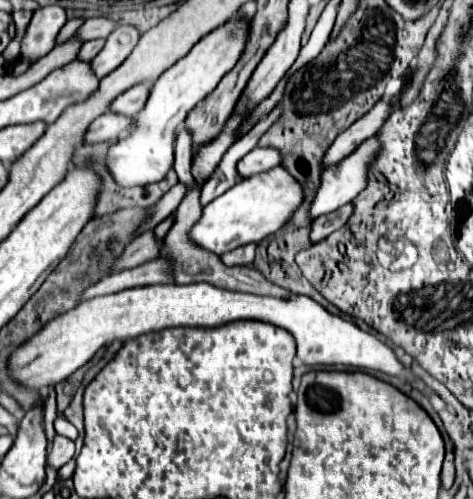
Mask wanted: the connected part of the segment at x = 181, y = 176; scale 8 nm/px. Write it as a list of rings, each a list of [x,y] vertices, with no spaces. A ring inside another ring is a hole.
[[[182,129],[176,137],[176,147],[174,147],[174,155],[176,155],[176,163],[174,163],[174,171],[178,175],[178,181],[184,185],[186,183],[186,197],[182,199],[182,203],[176,209],[176,221],[172,225],[172,229],[168,231],[166,239],[164,239],[164,249],[162,249],[162,257],[172,257],[174,261],[174,279],[178,285],[188,285],[188,283],[210,283],[210,285],[218,285],[220,289],[234,289],[240,293],[254,293],[254,295],[270,295],[270,297],[296,297],[292,293],[288,293],[288,289],[282,289],[270,281],[266,281],[256,269],[248,267],[248,265],[234,265],[228,267],[220,261],[220,257],[214,257],[214,253],[206,253],[206,249],[198,249],[198,245],[194,245],[194,241],[190,241],[190,229],[198,223],[198,217],[202,215],[202,205],[200,205],[200,187],[196,185],[190,165],[192,165],[192,153],[190,153],[190,145],[192,145],[192,137],[188,135],[186,129]]]

